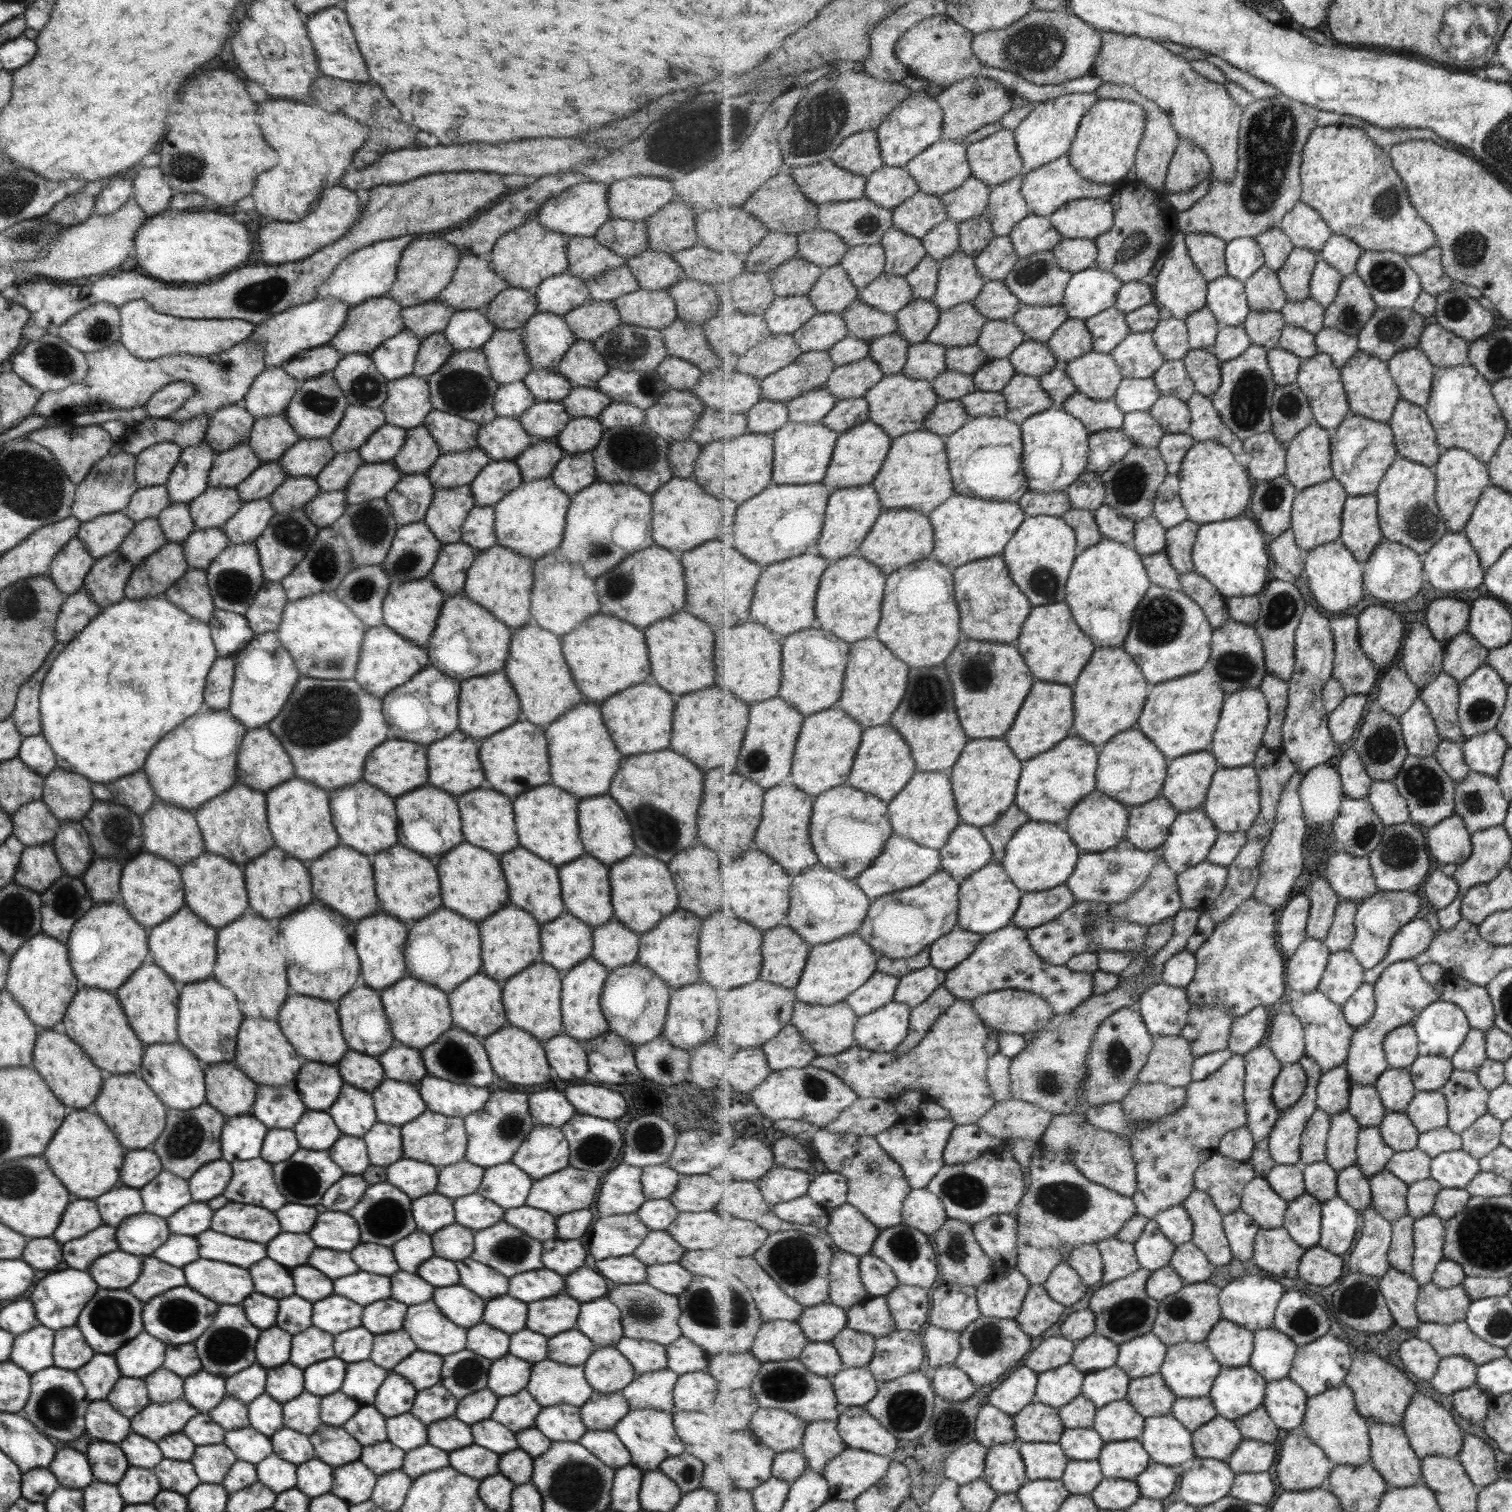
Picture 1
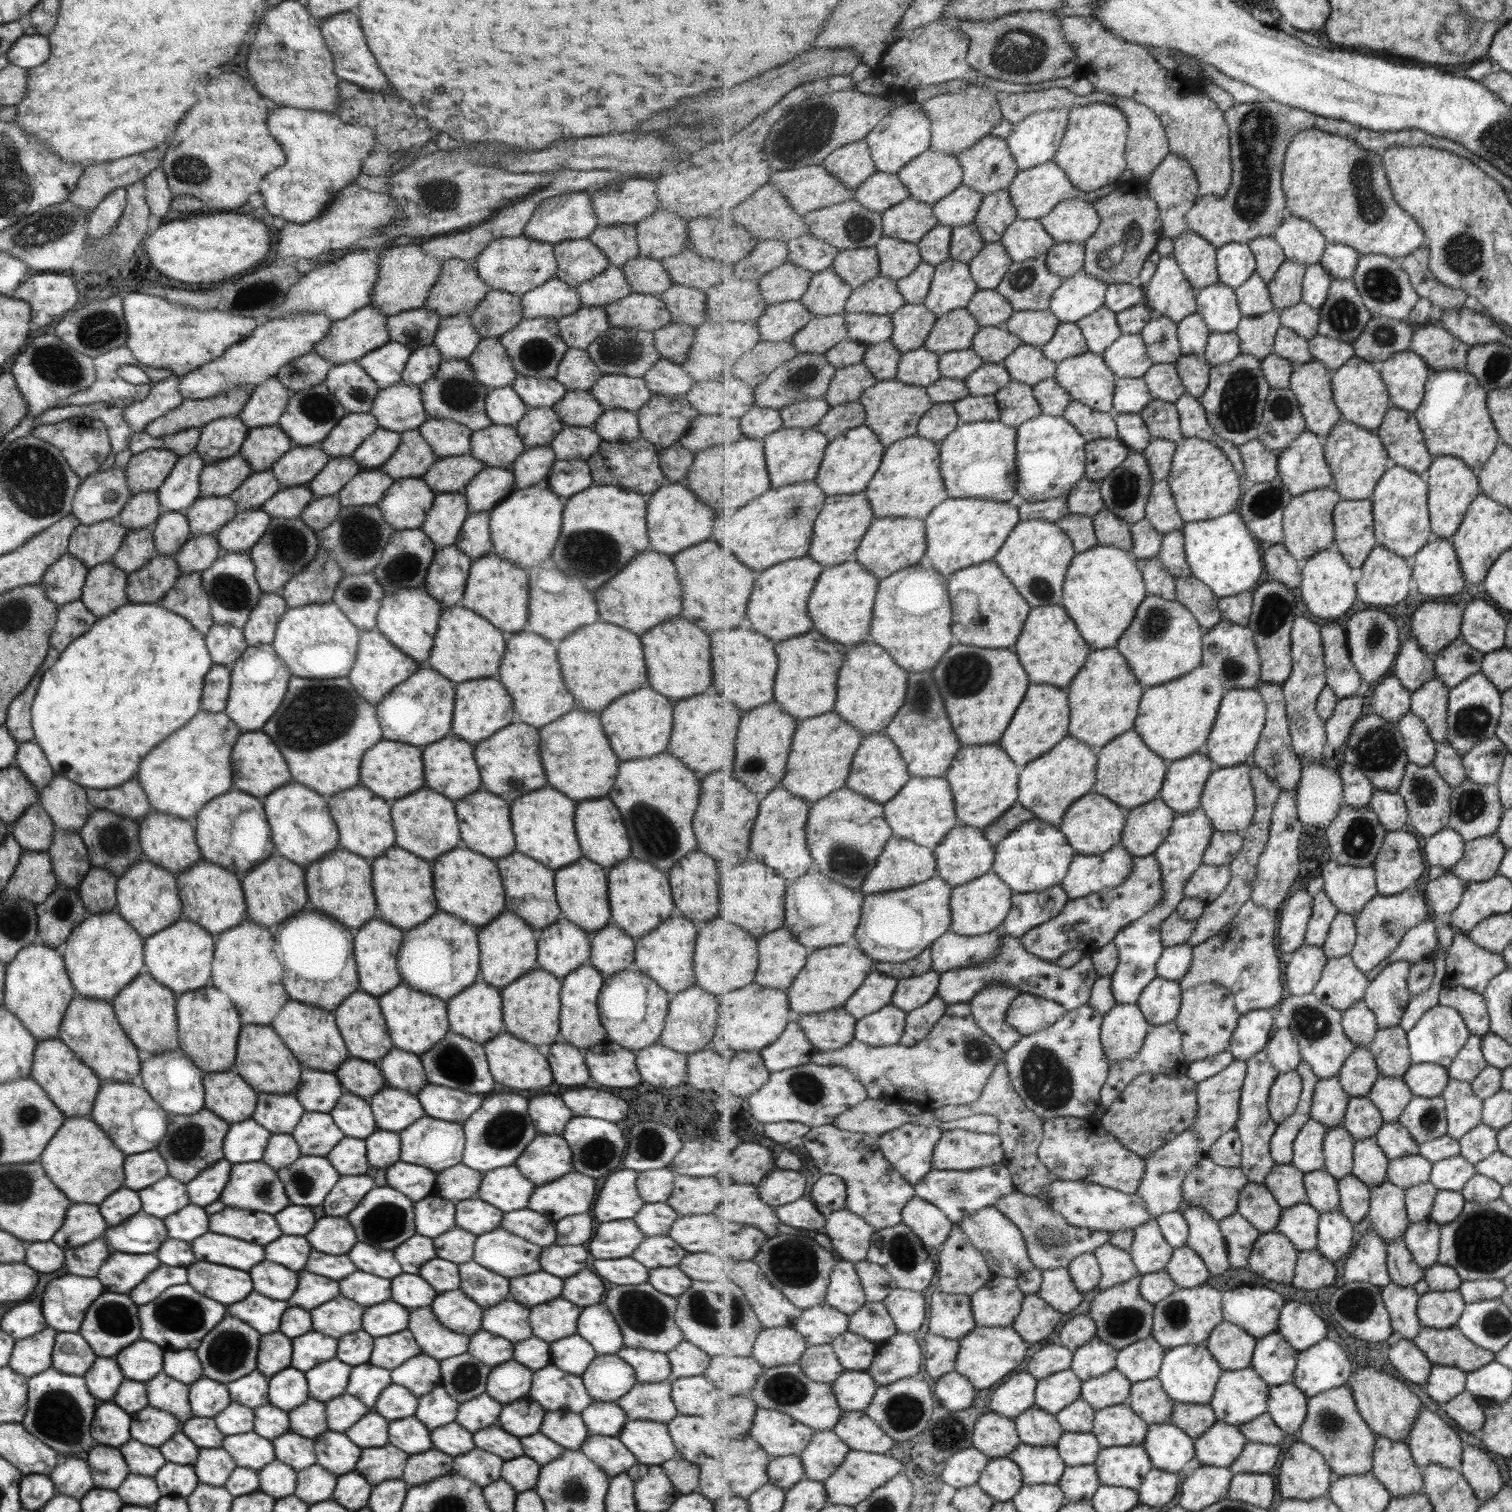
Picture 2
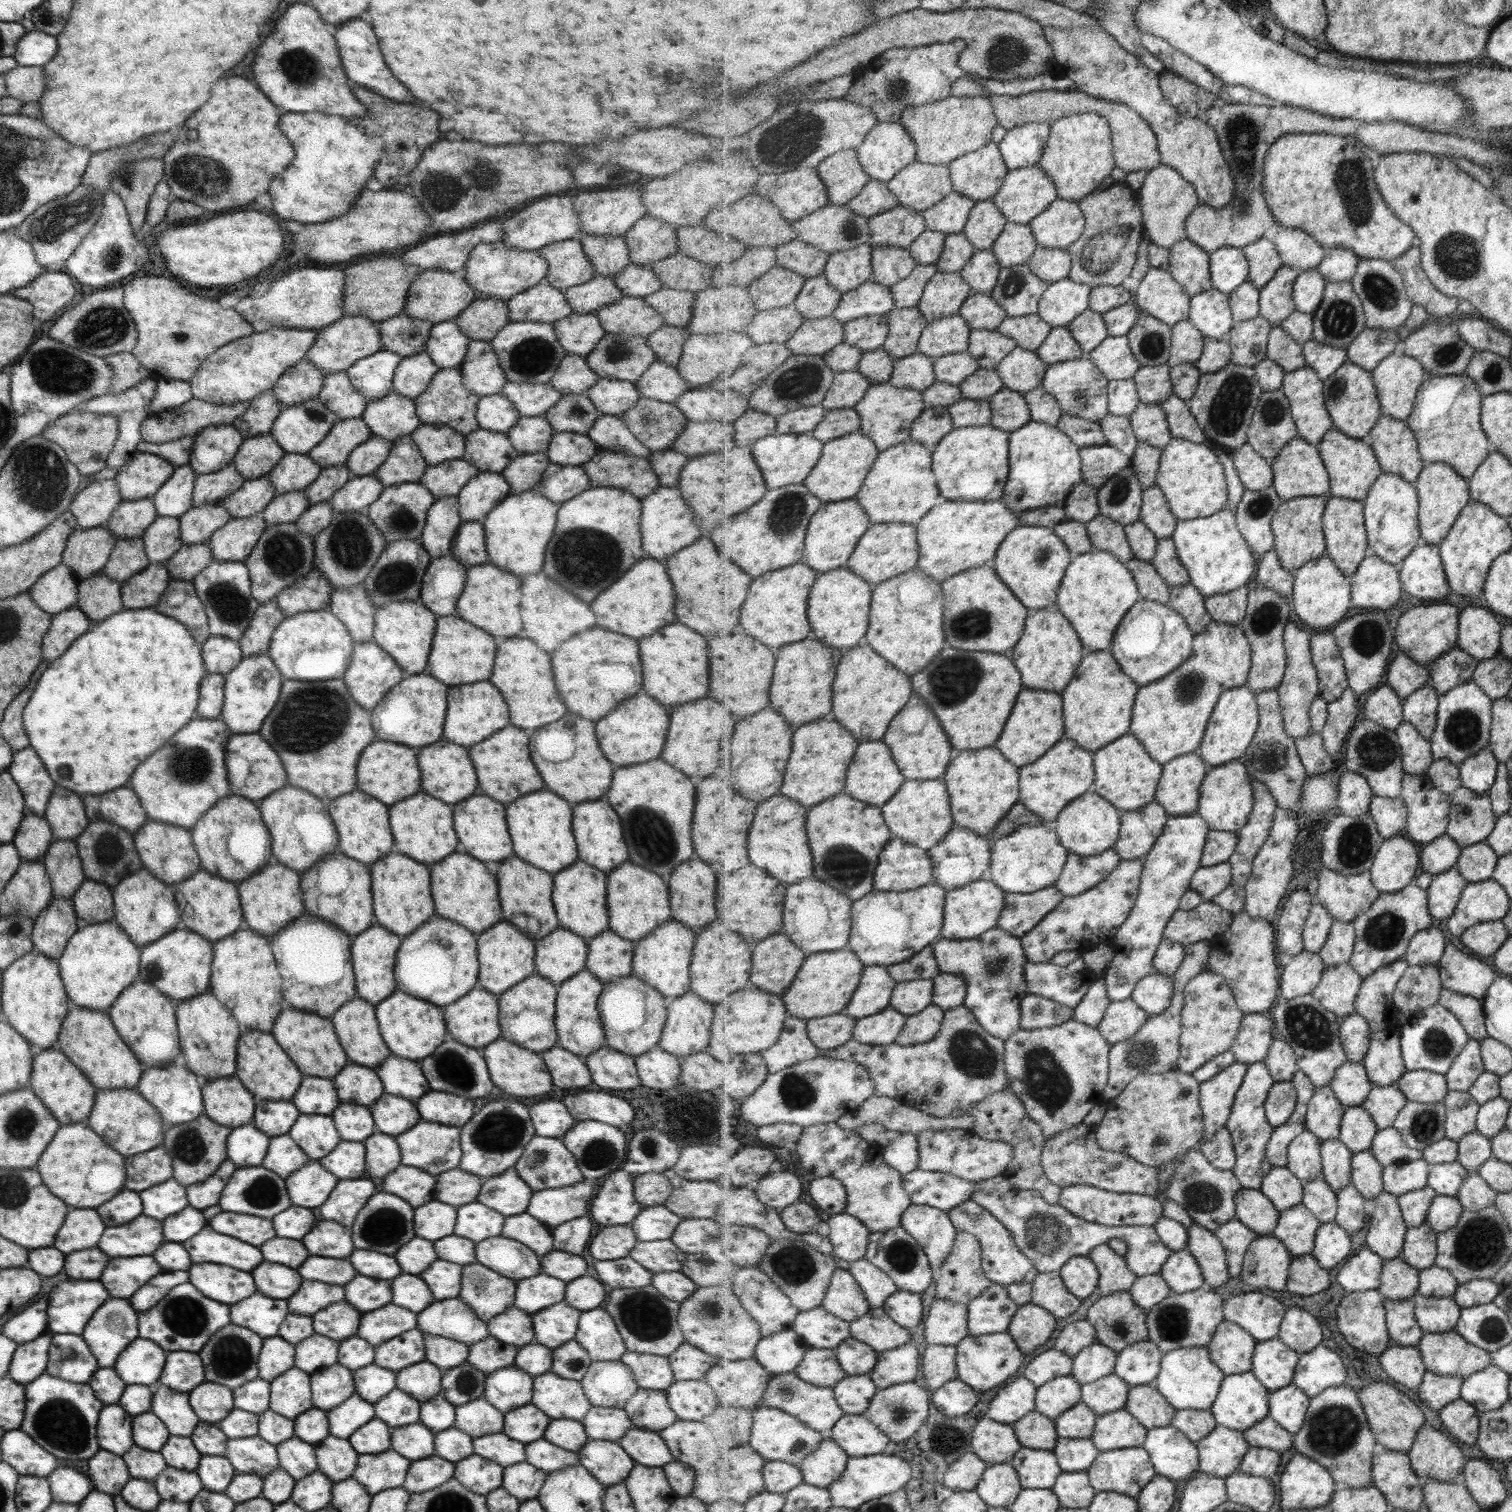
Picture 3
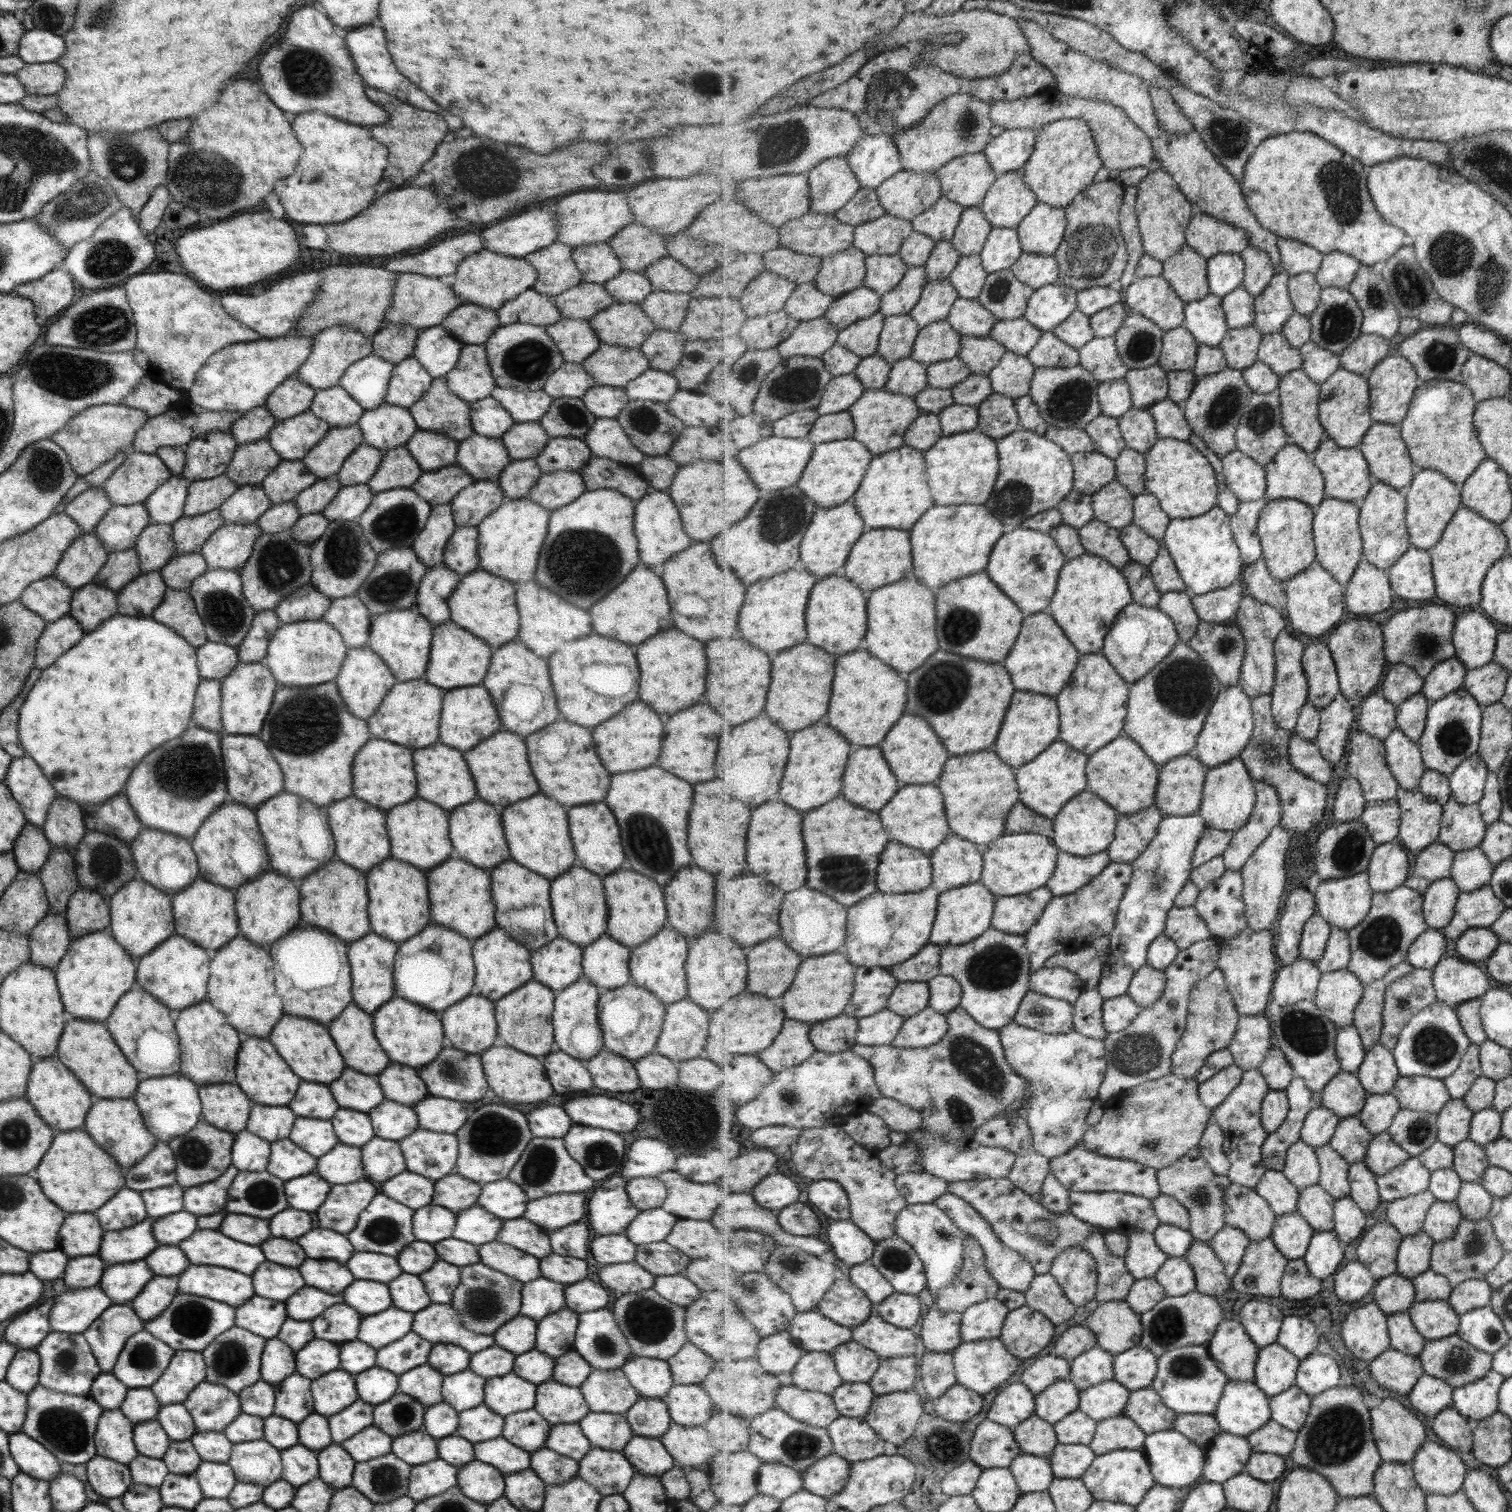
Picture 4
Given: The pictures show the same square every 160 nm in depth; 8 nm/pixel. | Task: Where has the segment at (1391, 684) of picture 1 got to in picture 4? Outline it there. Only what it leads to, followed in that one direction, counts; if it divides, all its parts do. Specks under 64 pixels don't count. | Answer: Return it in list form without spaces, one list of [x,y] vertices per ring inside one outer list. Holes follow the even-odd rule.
[[[1376,692],[1363,702],[1358,728],[1385,740],[1398,728],[1398,707],[1386,695]]]

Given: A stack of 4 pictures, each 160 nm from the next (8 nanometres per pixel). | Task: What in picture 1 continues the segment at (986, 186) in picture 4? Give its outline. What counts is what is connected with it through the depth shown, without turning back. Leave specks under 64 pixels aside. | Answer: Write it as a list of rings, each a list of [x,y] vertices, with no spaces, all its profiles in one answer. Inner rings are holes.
[[[1010,129],[1001,130],[980,142],[967,144],[973,177],[993,188],[1025,173],[1018,140]]]

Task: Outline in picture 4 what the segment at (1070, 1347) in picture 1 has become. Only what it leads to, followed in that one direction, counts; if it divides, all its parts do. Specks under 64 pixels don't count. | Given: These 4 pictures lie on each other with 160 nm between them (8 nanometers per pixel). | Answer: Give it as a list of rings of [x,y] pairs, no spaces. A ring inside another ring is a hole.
[[[1048,1354],[1029,1365],[1021,1380],[1038,1395],[1060,1380],[1069,1381],[1071,1371],[1071,1360]]]

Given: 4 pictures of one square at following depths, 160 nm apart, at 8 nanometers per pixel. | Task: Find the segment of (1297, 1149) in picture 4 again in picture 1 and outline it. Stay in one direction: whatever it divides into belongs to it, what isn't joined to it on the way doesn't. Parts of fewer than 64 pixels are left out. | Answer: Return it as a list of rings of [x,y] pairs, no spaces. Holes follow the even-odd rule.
[[[1317,1109],[1303,1132],[1302,1165],[1326,1160],[1328,1140],[1331,1131],[1332,1115],[1326,1110]]]

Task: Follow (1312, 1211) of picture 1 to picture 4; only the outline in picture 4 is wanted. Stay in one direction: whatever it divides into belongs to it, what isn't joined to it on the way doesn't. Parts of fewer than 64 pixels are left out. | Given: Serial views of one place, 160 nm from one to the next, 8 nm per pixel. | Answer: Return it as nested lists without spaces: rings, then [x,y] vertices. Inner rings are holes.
[[[1297,1210],[1277,1216],[1272,1239],[1276,1246],[1290,1260],[1304,1258],[1317,1231]]]

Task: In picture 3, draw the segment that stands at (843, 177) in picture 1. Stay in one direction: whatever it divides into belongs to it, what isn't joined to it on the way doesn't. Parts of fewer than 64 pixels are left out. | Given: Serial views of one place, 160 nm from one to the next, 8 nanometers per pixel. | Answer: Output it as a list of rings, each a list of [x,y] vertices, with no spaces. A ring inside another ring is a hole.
[[[801,168],[782,174],[763,173],[758,178],[754,192],[762,194],[765,198],[770,198],[770,201],[782,210],[782,214],[791,223],[830,204],[829,186],[823,182],[817,168]]]

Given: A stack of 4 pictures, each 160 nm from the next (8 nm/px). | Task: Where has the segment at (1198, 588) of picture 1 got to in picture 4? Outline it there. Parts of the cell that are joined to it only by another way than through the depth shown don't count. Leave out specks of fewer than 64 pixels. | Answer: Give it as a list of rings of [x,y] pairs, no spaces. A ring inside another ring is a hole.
[[[1167,592],[1162,596],[1158,607],[1167,612],[1171,619],[1175,620],[1182,640],[1189,641],[1195,636],[1197,628],[1203,622],[1197,611],[1195,611],[1194,595],[1190,592]]]

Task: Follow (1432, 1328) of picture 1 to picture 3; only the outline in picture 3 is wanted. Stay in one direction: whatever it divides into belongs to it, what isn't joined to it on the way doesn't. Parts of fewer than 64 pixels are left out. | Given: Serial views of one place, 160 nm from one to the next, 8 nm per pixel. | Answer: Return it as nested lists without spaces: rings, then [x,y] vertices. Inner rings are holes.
[[[1457,1329],[1444,1333],[1426,1332],[1419,1349],[1427,1370],[1435,1374],[1466,1378],[1494,1364],[1490,1351],[1469,1343]]]

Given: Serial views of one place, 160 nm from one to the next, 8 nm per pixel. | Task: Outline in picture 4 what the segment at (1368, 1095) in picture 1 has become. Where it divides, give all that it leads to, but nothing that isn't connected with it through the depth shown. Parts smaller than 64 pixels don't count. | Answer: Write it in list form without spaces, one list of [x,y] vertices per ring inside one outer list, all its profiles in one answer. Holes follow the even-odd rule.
[[[1359,1115],[1342,1119],[1330,1145],[1350,1164],[1364,1162],[1375,1135],[1361,1122]]]

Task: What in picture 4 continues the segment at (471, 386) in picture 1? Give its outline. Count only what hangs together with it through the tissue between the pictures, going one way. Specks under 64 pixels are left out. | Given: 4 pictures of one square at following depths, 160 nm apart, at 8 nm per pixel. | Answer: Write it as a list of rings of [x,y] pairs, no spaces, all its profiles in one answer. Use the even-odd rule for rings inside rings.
[[[445,377],[433,379],[430,387],[408,411],[417,429],[462,441],[472,433],[469,405],[451,394],[446,382]]]

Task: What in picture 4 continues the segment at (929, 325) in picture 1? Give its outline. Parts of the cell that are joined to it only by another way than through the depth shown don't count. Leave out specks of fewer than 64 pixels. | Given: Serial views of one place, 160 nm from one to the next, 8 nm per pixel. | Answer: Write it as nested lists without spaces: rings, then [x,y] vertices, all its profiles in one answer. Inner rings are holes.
[[[910,314],[886,317],[878,354],[894,365],[909,358],[914,352],[914,344],[922,327]]]

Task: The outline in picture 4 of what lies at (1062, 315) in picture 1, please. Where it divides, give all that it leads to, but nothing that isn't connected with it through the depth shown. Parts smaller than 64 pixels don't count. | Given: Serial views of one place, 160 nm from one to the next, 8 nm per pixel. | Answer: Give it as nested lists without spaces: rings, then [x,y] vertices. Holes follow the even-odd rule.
[[[1023,316],[997,321],[989,337],[1003,343],[1008,351],[1027,356],[1038,344],[1043,333],[1043,330]]]

